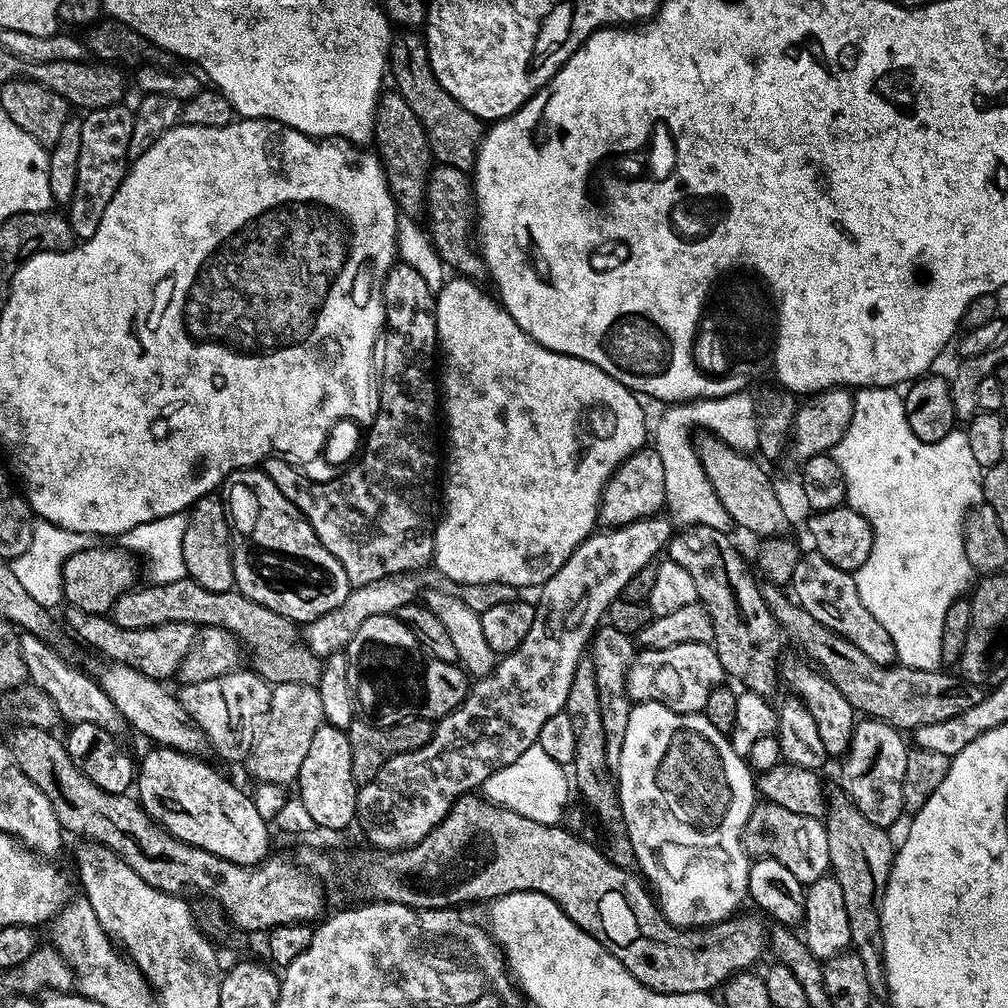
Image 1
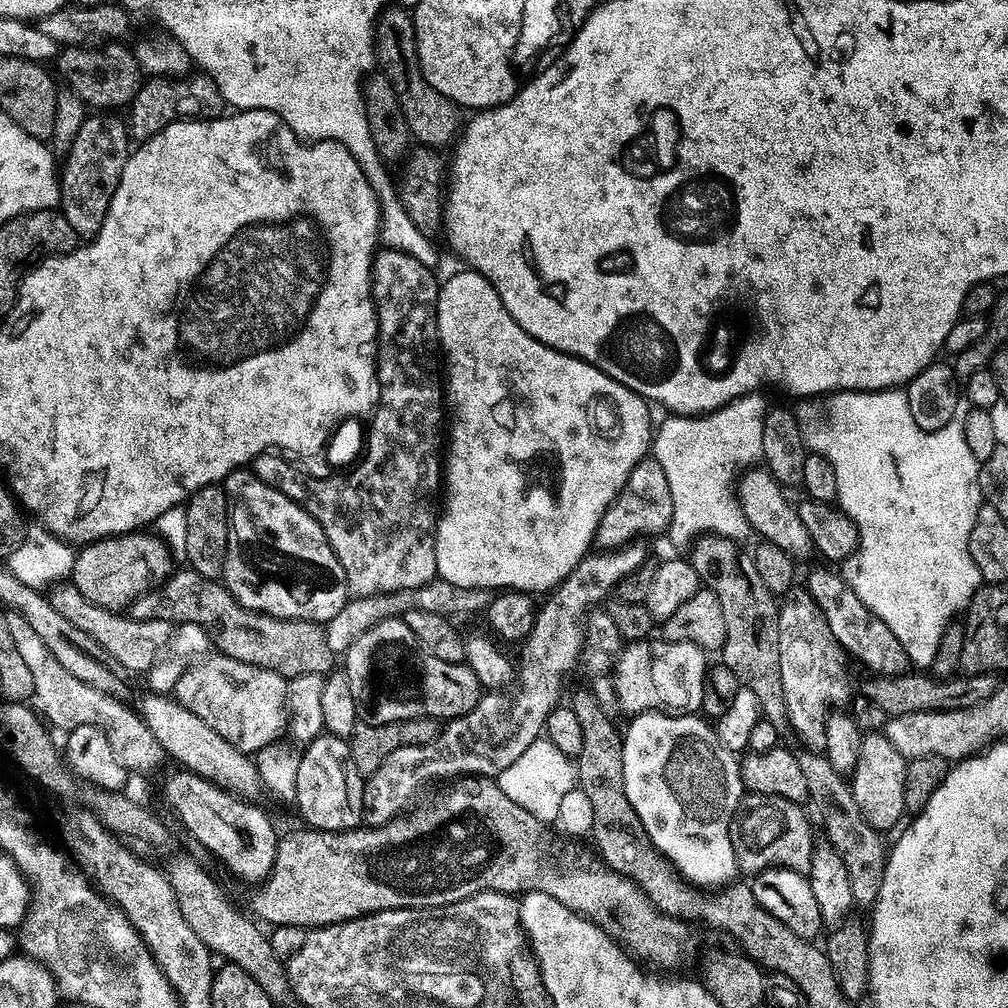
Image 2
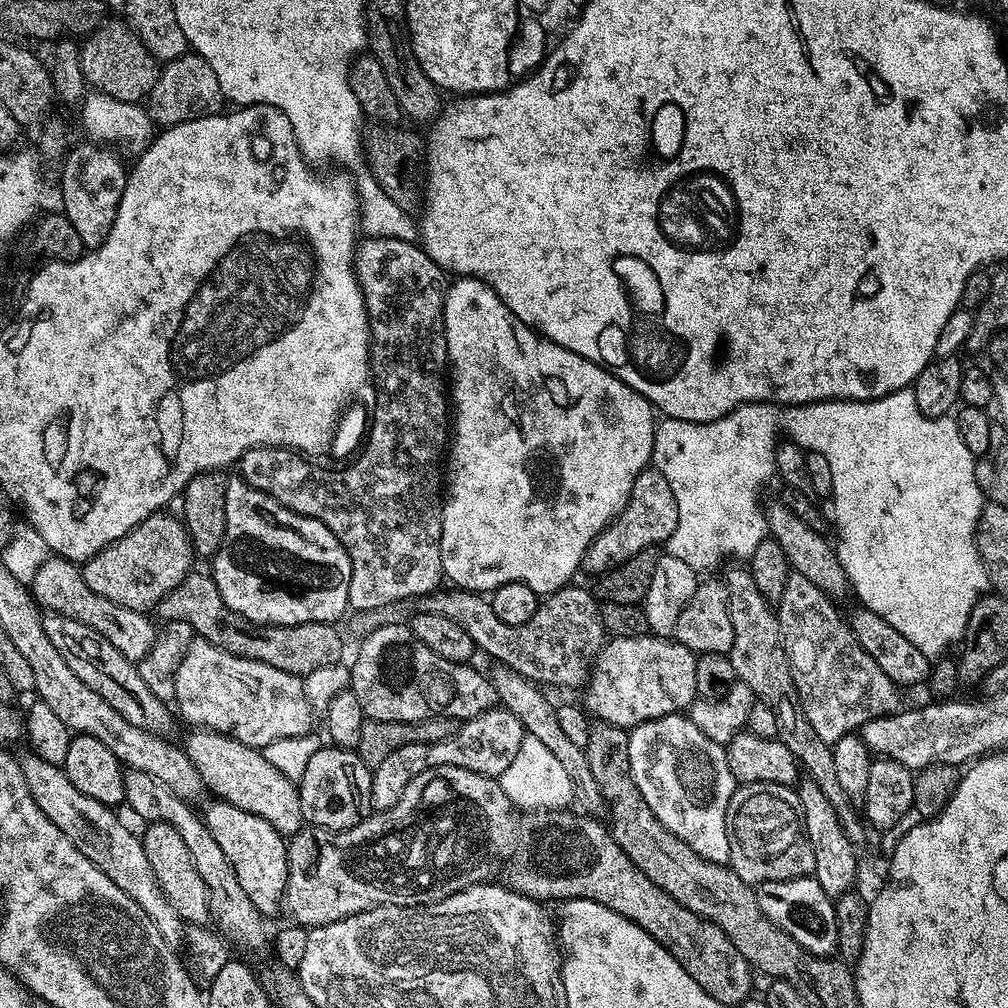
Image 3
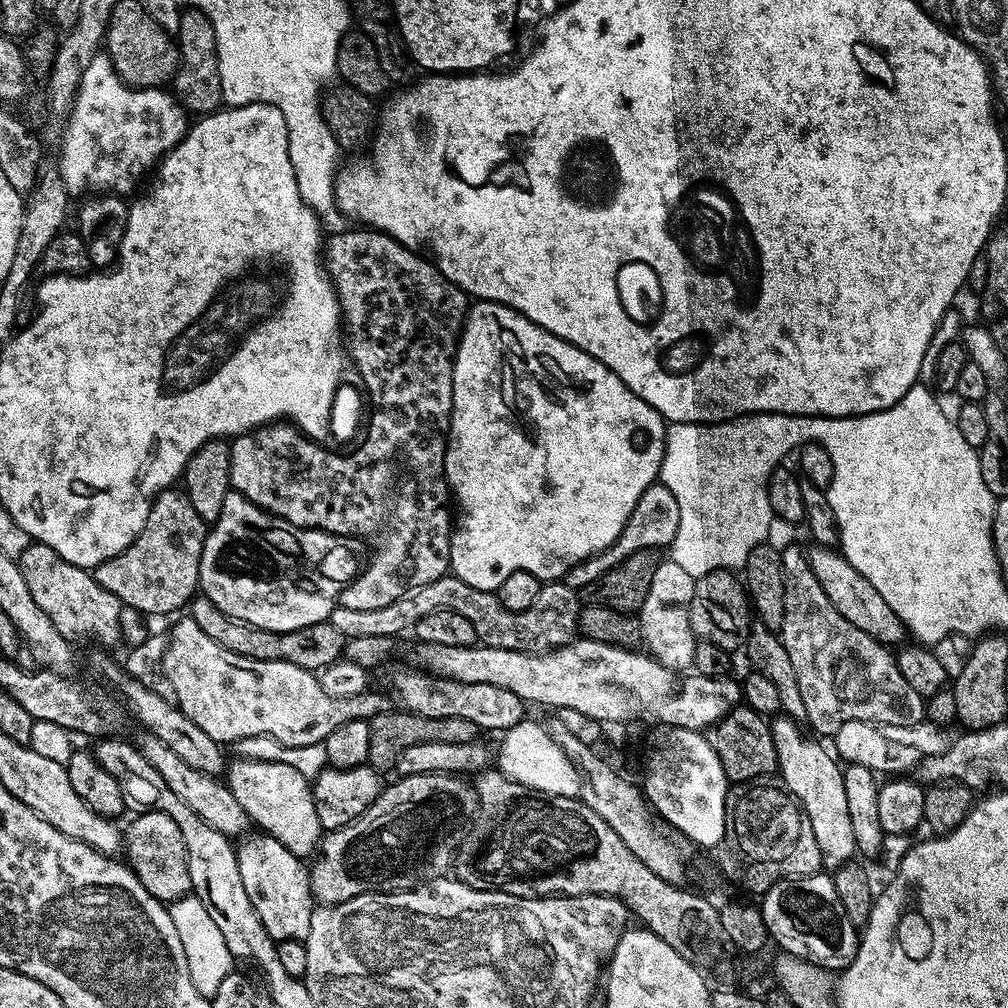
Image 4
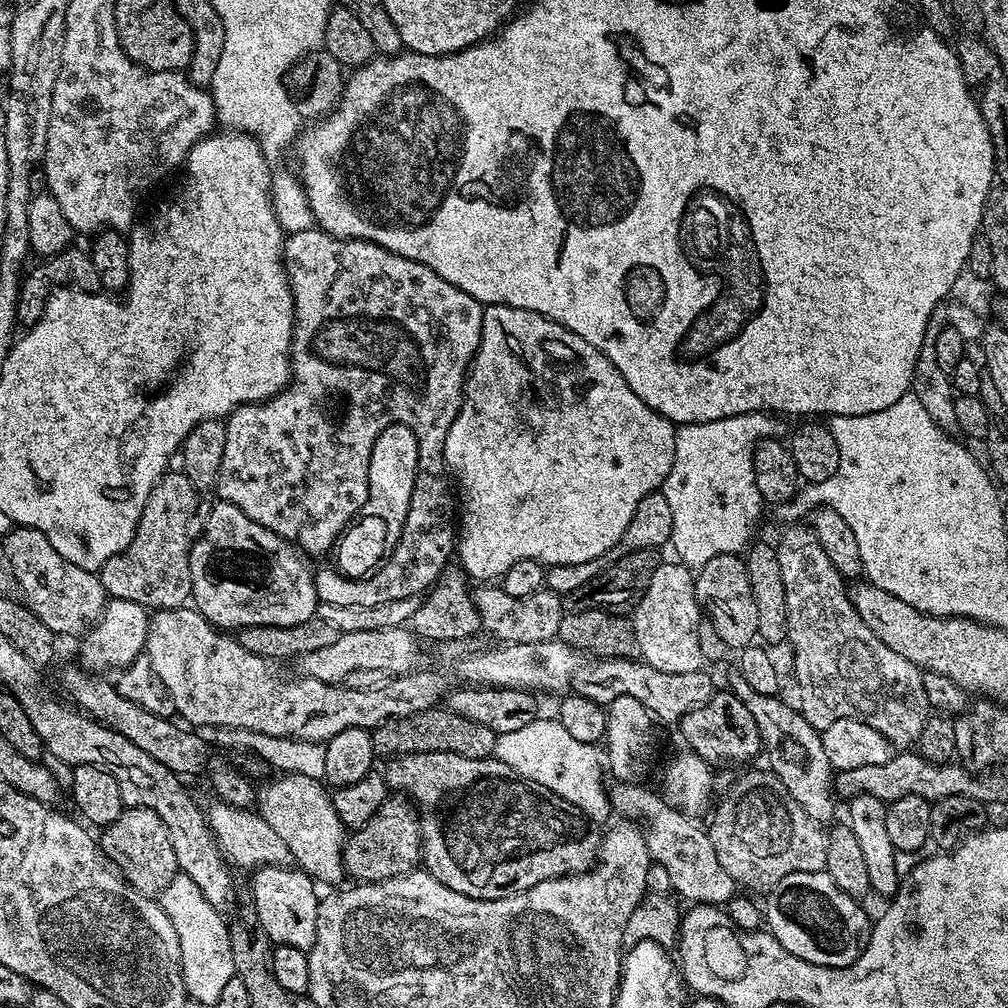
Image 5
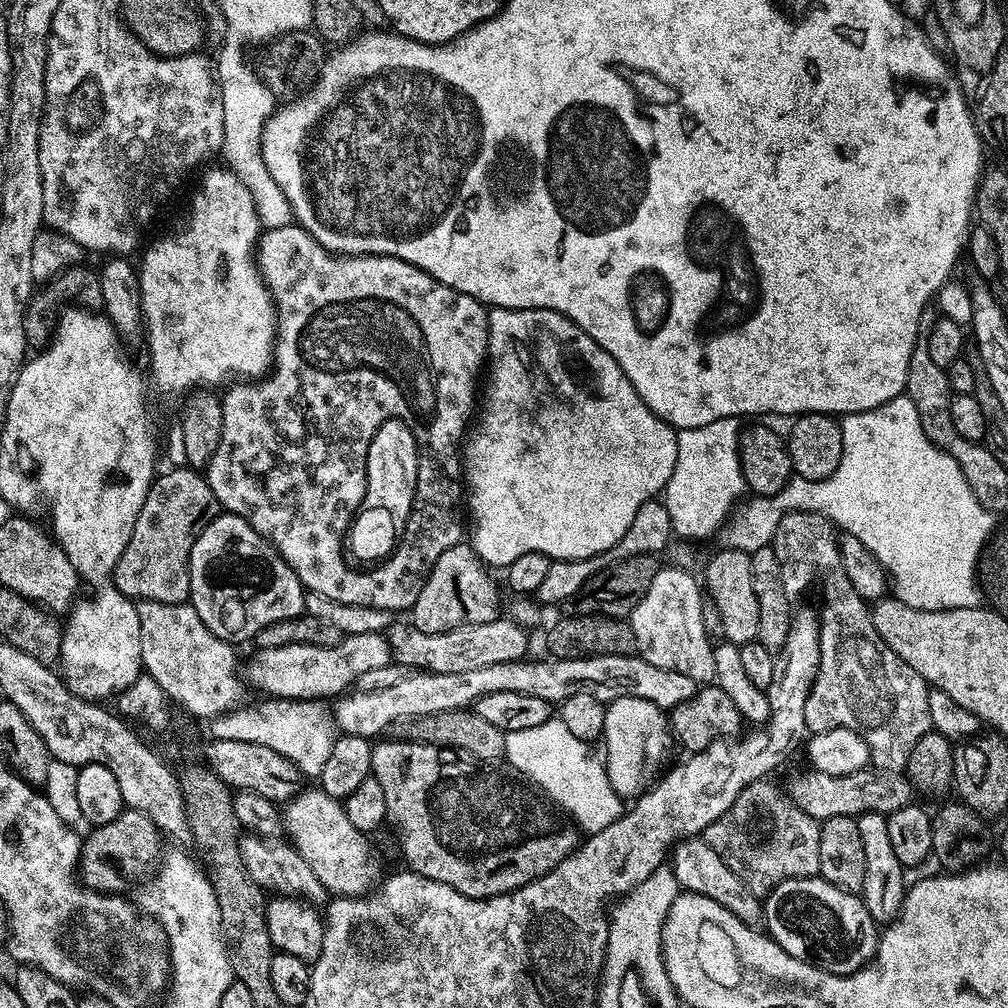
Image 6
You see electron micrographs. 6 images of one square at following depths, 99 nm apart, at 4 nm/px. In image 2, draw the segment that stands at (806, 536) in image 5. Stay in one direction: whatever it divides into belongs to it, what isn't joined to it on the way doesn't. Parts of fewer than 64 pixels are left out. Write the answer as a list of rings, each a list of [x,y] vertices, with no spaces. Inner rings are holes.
[[[793,586],[784,593],[779,601],[778,646],[781,648],[782,683],[785,687],[784,697],[788,706],[788,720],[796,727],[796,732],[805,740],[812,750],[823,749],[826,742],[824,727],[829,715],[828,700],[836,704],[844,696],[844,679],[848,676],[848,660],[845,648],[836,640],[830,626],[819,608],[818,602],[811,596],[807,587]]]

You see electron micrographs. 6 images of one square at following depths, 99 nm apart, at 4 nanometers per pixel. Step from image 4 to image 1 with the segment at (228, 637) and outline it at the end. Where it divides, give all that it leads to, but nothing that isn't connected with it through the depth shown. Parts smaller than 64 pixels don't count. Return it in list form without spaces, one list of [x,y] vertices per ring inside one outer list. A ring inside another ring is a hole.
[[[187,578],[165,584],[149,583],[148,588],[140,587],[133,587],[131,592],[123,592],[114,602],[110,617],[118,626],[122,626],[126,630],[142,630],[163,624],[195,624],[206,628],[221,628],[229,632],[231,636],[235,636],[243,647],[244,644],[248,647],[248,652],[252,655],[251,671],[268,681],[269,685],[275,686],[282,683],[319,685],[324,661],[304,644],[297,621],[288,620],[282,614],[246,598],[241,592],[206,590],[206,586],[198,586],[198,582]]]

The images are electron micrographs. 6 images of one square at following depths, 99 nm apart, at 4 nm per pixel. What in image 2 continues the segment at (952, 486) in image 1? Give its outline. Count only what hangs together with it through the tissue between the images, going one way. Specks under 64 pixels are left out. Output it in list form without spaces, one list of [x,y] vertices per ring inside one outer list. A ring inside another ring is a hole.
[[[885,390],[882,392],[834,392],[825,395],[819,402],[800,402],[794,408],[797,422],[800,424],[801,438],[807,447],[815,455],[824,456],[830,466],[834,466],[834,478],[838,478],[838,494],[836,500],[840,511],[852,520],[857,528],[859,544],[856,551],[843,561],[842,577],[857,594],[858,598],[869,608],[869,610],[882,620],[894,632],[894,635],[902,642],[911,663],[917,669],[931,669],[934,662],[934,654],[938,654],[938,642],[942,642],[944,631],[954,618],[959,617],[967,609],[968,604],[974,598],[974,594],[981,586],[980,571],[970,558],[970,530],[976,521],[978,510],[982,506],[980,494],[980,464],[970,454],[966,446],[966,434],[963,423],[959,419],[951,420],[942,430],[927,432],[914,422],[914,414],[910,414],[908,397],[900,390]]]

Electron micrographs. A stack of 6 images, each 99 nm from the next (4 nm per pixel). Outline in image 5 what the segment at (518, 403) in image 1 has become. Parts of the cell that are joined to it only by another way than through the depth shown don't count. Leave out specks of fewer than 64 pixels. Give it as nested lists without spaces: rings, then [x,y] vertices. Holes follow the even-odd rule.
[[[489,304],[484,309],[482,318],[482,334],[476,357],[472,359],[472,367],[464,377],[464,397],[460,403],[458,414],[446,434],[444,443],[444,467],[450,473],[455,487],[458,489],[458,564],[465,573],[476,582],[492,582],[503,577],[510,566],[519,560],[537,560],[542,565],[577,564],[590,562],[626,534],[626,526],[634,518],[638,510],[638,502],[646,498],[646,494],[657,491],[664,479],[670,474],[670,466],[674,466],[674,442],[677,425],[664,416],[659,416],[622,378],[622,374],[603,356],[586,338],[566,330],[558,322],[538,314],[534,310],[522,310],[505,304]]]

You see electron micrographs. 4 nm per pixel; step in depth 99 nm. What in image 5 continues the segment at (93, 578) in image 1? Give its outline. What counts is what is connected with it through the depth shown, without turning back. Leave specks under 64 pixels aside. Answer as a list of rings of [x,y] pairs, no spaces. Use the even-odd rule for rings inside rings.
[[[165,471],[150,490],[130,546],[98,569],[104,591],[113,601],[137,604],[149,610],[182,608],[189,603],[190,554],[204,531],[206,504],[204,508],[201,489],[195,488],[183,471],[172,471]]]

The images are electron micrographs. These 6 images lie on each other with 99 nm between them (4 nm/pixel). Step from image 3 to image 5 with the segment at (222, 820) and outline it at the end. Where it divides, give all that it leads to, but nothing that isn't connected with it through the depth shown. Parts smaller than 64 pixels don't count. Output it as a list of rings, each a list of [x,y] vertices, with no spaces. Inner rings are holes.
[[[295,866],[258,868],[251,876],[252,904],[256,907],[259,931],[273,945],[294,946],[303,952],[311,952],[318,934],[318,906],[321,902],[321,897],[316,896],[317,885],[312,877]]]

